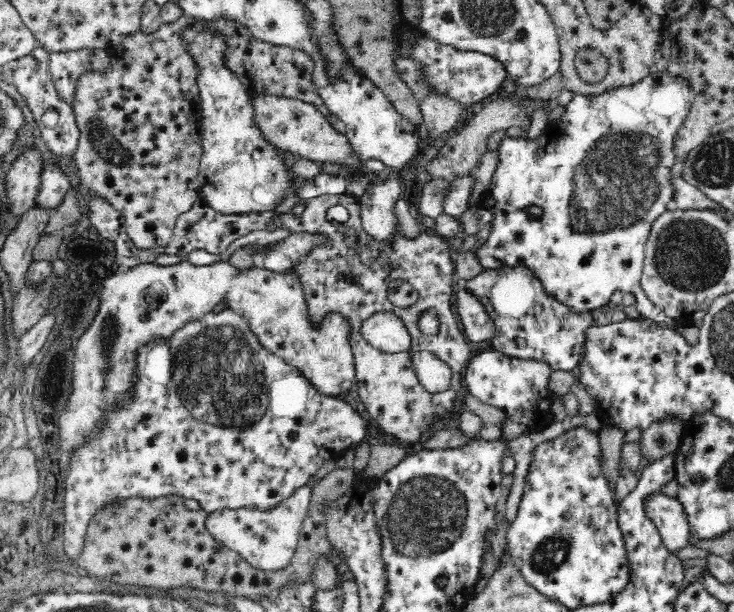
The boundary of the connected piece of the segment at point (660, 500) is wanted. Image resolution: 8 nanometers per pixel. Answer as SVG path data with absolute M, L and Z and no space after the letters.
M664 493L654 495L647 502L647 515L656 523L659 533L661 534L663 544L672 552L680 552L682 548L686 548L690 544L691 522L688 518L685 506L678 498L670 498Z

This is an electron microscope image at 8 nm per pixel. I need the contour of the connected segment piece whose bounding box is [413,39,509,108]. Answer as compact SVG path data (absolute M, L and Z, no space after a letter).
M422 39L413 50L413 54L427 64L431 82L438 90L452 95L468 108L482 99L491 98L492 94L504 84L509 76L506 63L493 54L477 50L460 50L450 44L442 44L435 39Z

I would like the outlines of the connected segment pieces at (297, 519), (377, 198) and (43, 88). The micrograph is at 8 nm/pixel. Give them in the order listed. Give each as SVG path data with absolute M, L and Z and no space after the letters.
M302 484L296 486L292 494L268 508L236 506L214 510L210 513L206 526L220 542L236 551L252 568L275 573L290 566L292 562L299 543L299 532L311 505L312 494L312 488Z
M386 181L380 186L370 187L364 196L360 200L361 204L361 223L365 234L375 242L386 242L390 238L394 237L399 228L400 222L396 215L396 202L404 197L403 184L398 181Z
M37 45L28 56L22 56L17 60L18 66L14 70L14 84L20 91L20 95L26 96L26 105L32 110L38 131L42 135L44 144L58 158L63 158L75 170L73 166L73 154L79 138L79 129L73 115L73 106L70 100L64 99L62 93L56 88L49 65L49 52Z

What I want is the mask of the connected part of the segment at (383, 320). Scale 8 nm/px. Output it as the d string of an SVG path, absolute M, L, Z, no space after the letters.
M377 312L367 318L361 328L364 338L384 352L411 351L411 334L402 319L394 312Z

